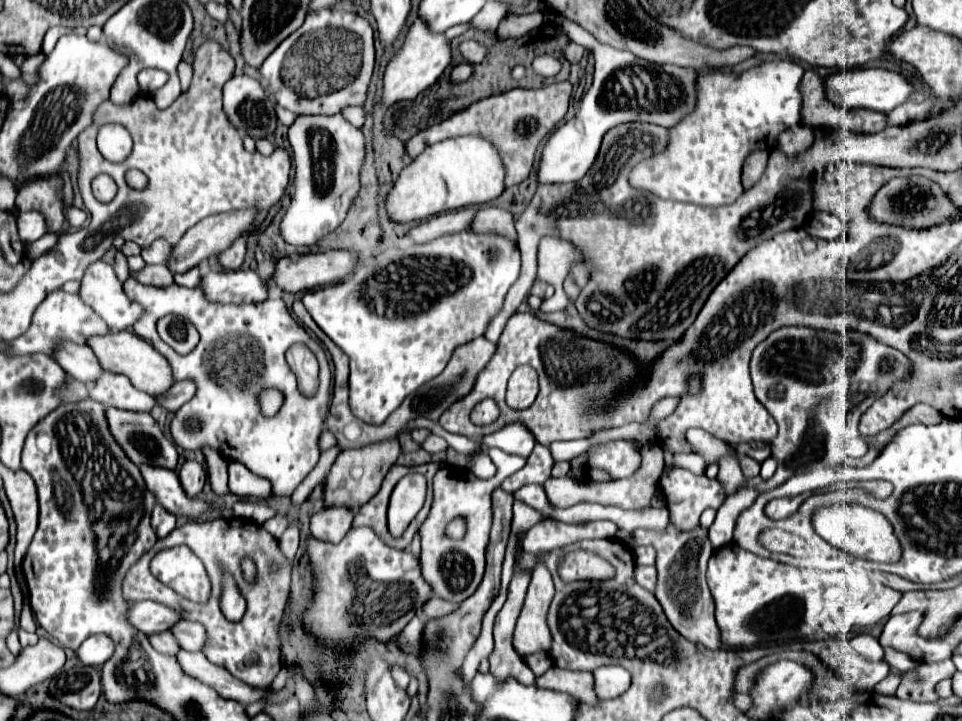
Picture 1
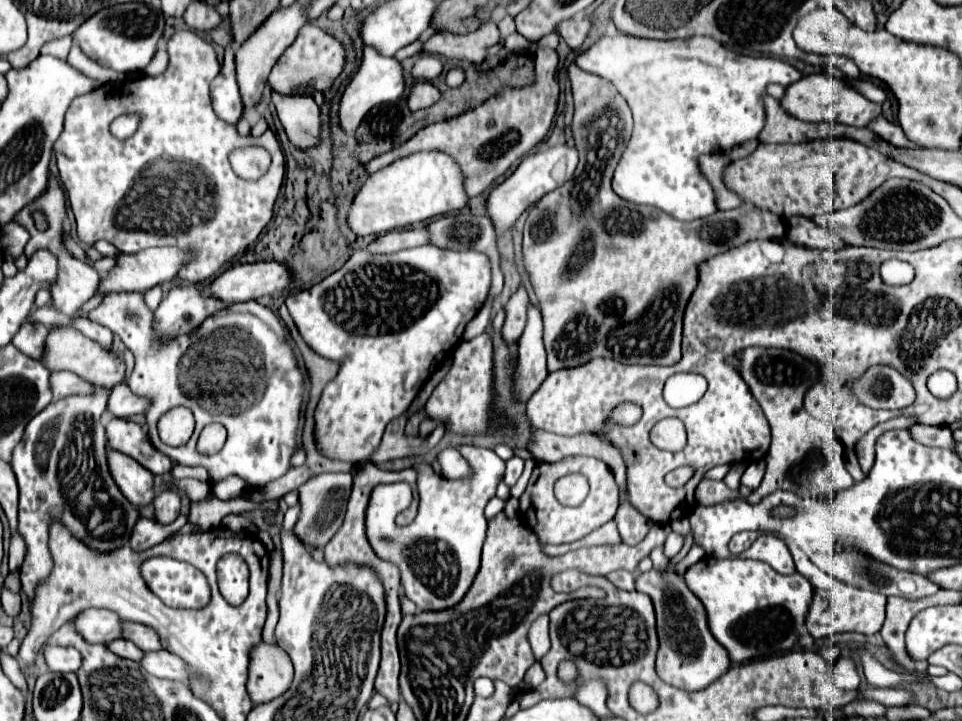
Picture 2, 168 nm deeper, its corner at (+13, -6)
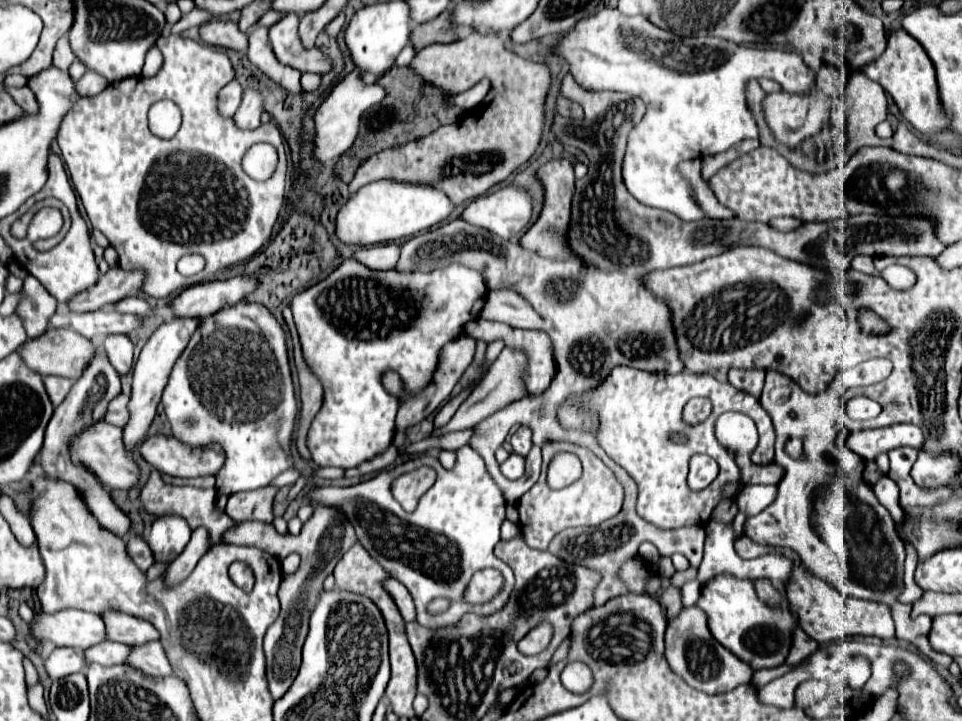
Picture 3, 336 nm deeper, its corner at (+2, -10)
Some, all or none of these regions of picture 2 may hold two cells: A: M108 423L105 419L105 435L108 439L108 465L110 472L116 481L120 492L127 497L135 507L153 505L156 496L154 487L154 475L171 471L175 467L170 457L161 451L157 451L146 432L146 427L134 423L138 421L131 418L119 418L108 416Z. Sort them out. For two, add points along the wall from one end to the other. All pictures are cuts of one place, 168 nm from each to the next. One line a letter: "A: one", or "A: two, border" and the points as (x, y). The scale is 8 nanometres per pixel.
A: two, border (109, 448), (127, 454), (154, 474)

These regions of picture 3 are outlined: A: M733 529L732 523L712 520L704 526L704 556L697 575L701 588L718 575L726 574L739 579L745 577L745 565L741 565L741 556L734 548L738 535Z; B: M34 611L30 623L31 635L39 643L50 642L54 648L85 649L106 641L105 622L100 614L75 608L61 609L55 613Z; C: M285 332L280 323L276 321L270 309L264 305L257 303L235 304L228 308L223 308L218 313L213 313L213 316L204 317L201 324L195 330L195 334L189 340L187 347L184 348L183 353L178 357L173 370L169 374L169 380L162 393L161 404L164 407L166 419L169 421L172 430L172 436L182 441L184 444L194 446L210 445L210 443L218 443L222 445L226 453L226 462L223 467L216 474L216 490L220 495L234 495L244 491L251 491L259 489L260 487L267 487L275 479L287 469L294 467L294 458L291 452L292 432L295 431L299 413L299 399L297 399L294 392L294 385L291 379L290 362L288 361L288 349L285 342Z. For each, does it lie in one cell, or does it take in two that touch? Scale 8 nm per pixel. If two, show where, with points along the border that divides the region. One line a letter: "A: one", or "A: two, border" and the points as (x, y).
A: one
B: one
C: one

